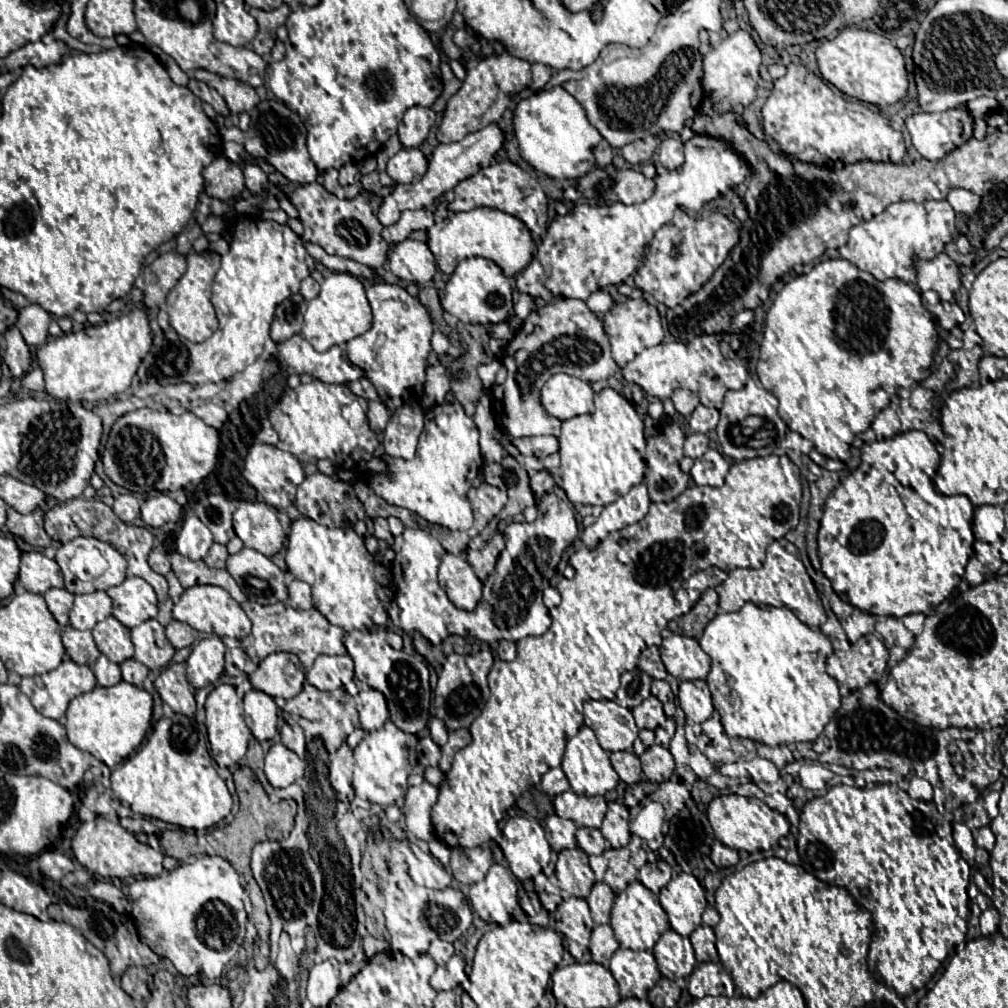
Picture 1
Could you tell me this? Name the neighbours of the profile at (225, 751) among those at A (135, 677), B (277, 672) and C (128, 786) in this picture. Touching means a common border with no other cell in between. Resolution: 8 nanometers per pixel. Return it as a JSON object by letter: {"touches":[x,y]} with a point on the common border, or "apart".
{"A":"apart","B":{"touches":[250,682]},"C":{"touches":[210,751]}}

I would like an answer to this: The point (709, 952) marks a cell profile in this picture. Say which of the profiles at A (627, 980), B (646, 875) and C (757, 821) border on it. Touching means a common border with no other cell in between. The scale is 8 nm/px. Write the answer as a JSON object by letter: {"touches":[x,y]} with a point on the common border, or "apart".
{"A":"apart","B":"apart","C":"apart"}

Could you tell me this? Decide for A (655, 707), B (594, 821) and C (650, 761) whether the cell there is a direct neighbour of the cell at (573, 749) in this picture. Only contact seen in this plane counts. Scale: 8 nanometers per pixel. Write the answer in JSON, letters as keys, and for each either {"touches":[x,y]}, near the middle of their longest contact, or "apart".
{"A":"apart","B":{"touches":[584,795]},"C":"apart"}

